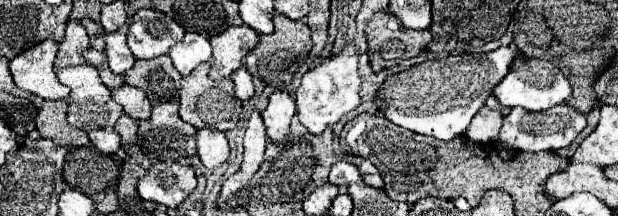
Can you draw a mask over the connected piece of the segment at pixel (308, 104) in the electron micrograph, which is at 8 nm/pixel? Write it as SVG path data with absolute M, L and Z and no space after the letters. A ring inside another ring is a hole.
M347 44L339 52L339 56L329 56L321 64L317 64L315 68L303 74L301 86L295 90L297 116L311 134L321 134L327 126L333 126L345 114L349 114L361 104L359 100L361 78L357 72L357 60L359 60L359 50L353 44Z

